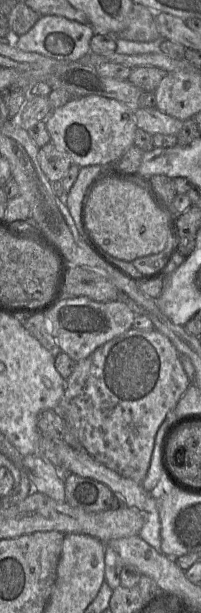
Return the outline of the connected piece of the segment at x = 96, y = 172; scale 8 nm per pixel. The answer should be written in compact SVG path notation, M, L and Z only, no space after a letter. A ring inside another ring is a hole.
M92 165L81 167L78 177L66 196L66 205L76 224L79 234L87 243L87 232L84 226L83 210L86 200L94 187L106 178L107 168L101 168L101 165Z

